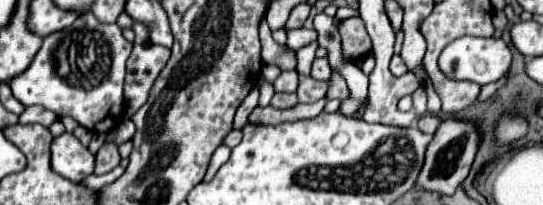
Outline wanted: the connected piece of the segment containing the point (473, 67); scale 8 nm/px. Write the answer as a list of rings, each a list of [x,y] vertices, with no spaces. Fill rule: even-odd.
[[[463,36],[455,42],[447,44],[439,54],[439,68],[441,72],[451,80],[469,80],[479,86],[497,82],[507,74],[511,66],[511,50],[509,46],[499,38],[475,38],[475,36]]]

